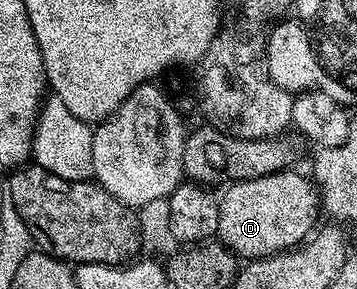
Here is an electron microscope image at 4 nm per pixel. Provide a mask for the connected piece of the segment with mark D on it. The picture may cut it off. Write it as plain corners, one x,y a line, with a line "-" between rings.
290,168
255,180
235,182
225,195
220,195
217,234
235,255
245,260
268,258
270,254
300,247
314,233
318,225
319,190
308,177
305,179
297,172

